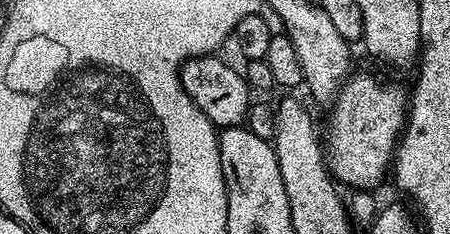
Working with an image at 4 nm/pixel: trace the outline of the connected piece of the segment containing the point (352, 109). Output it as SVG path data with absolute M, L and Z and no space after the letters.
M351 74L332 100L330 128L324 131L324 143L328 148L328 170L339 184L347 183L350 189L374 189L382 178L387 178L394 161L394 149L398 145L402 128L406 126L408 95L396 84L381 83L374 75Z

